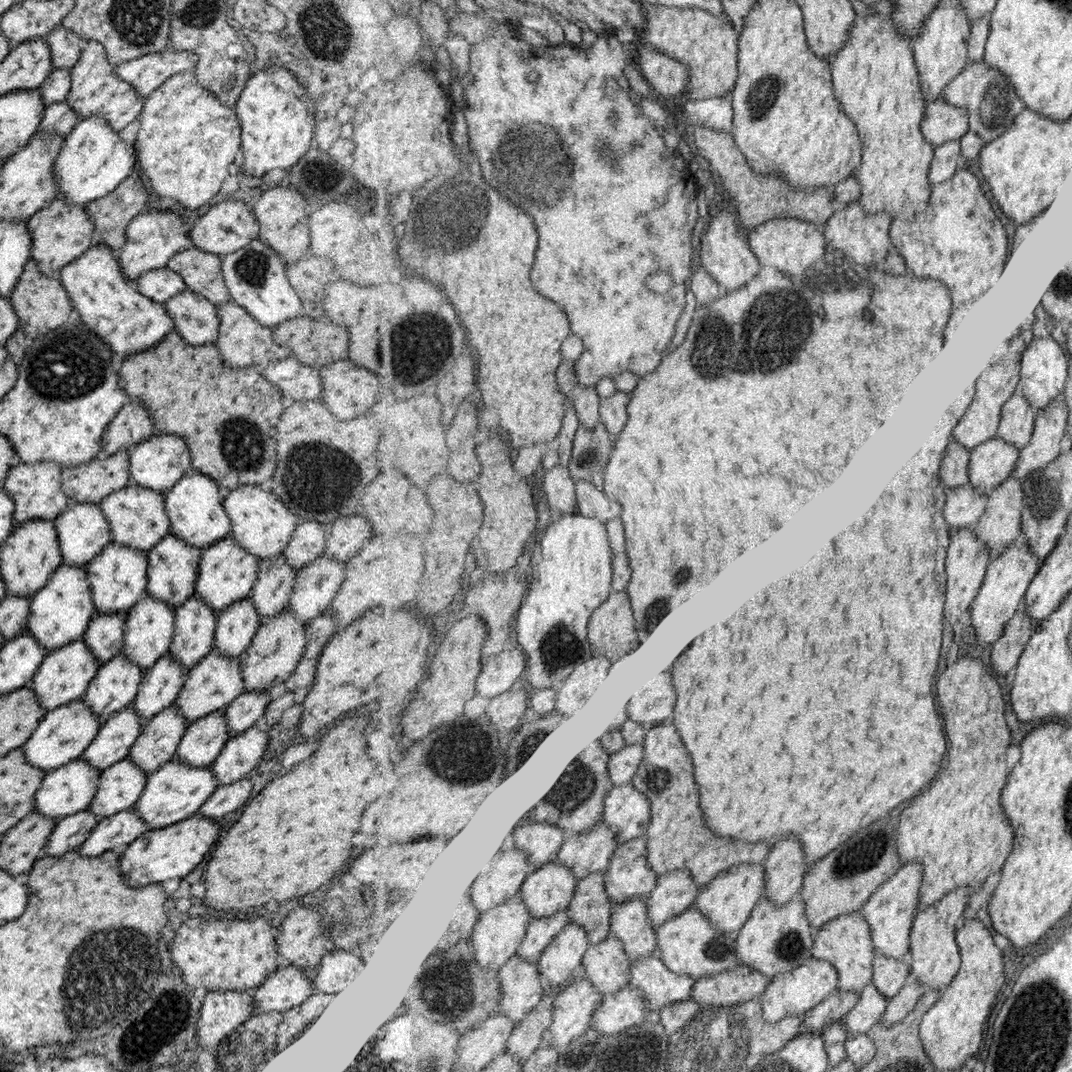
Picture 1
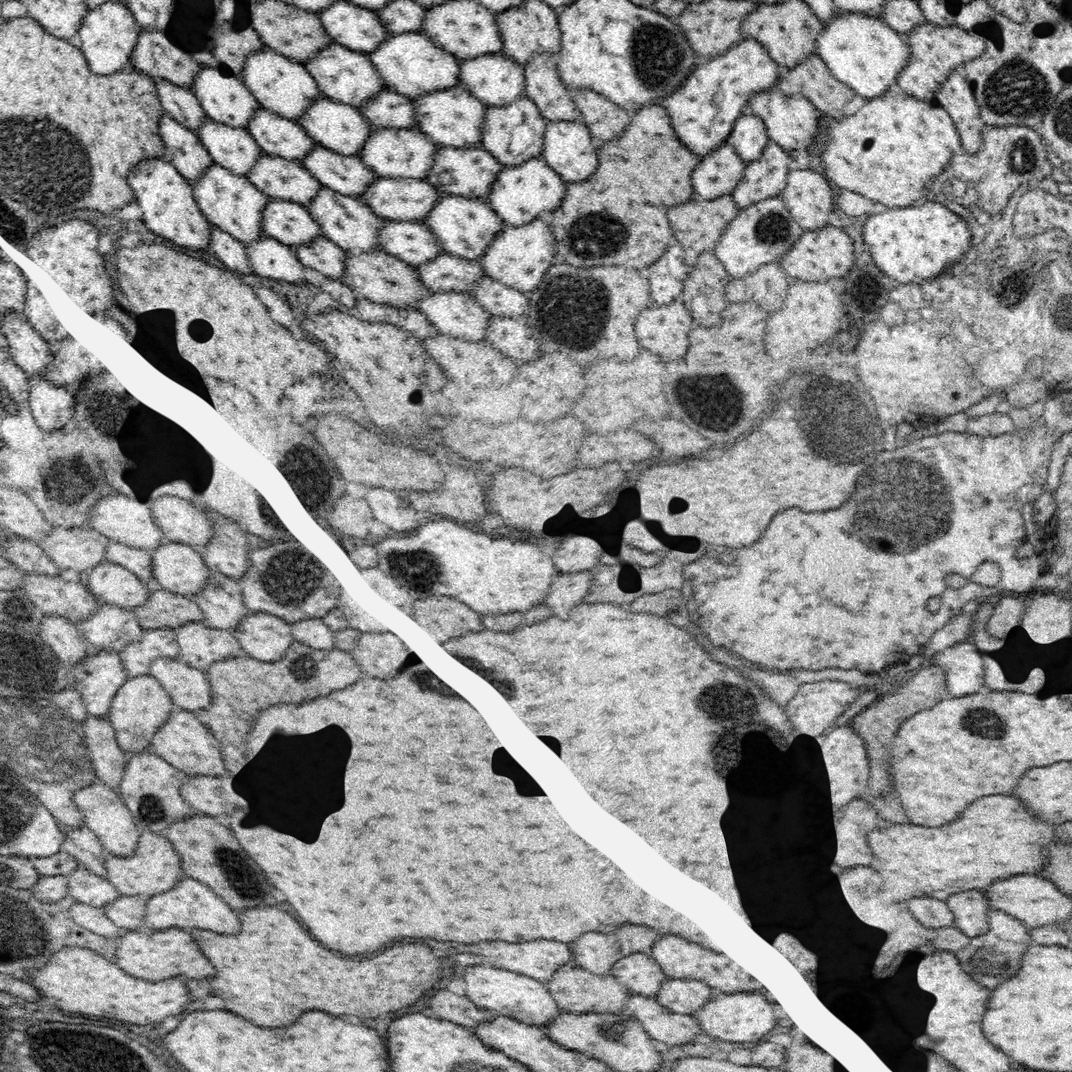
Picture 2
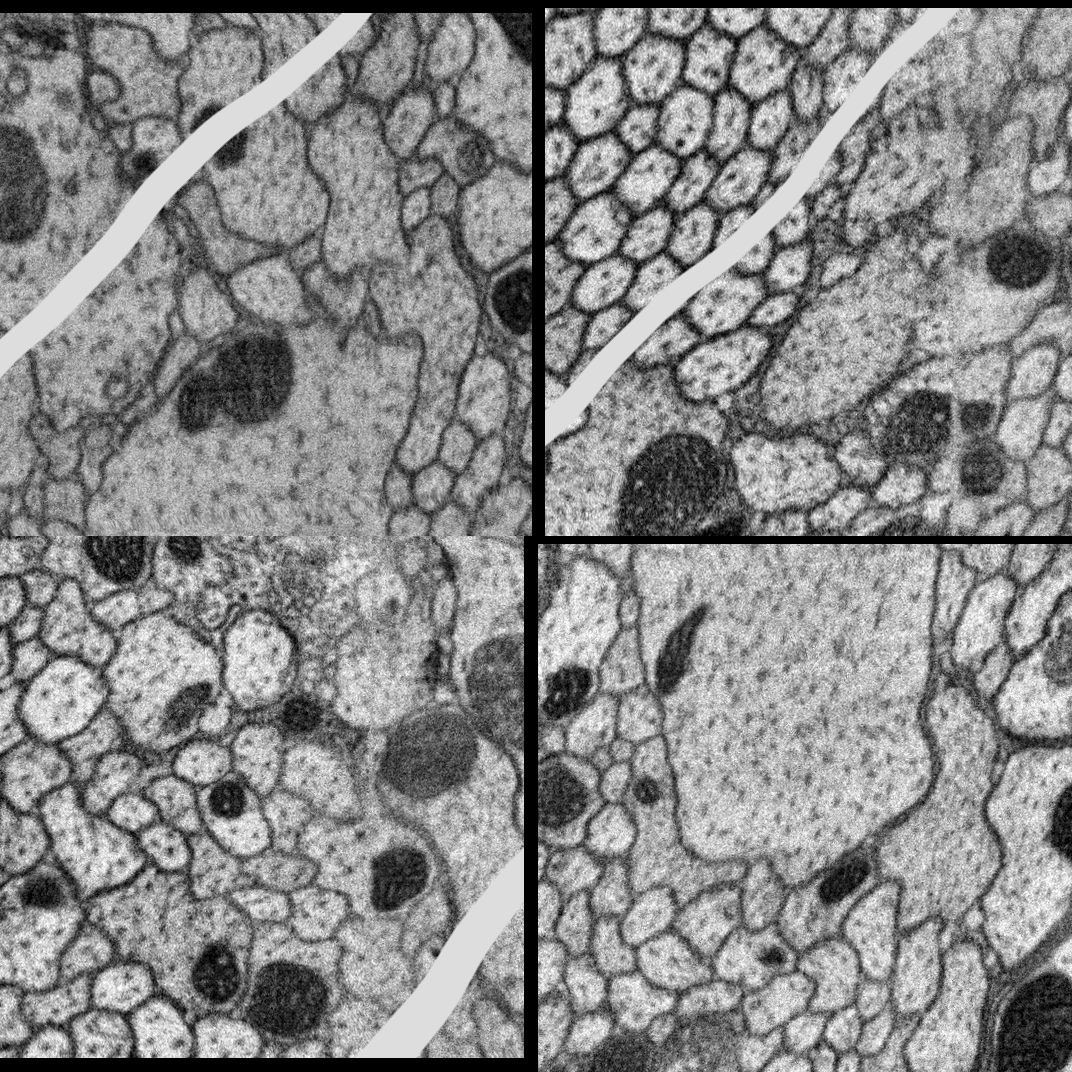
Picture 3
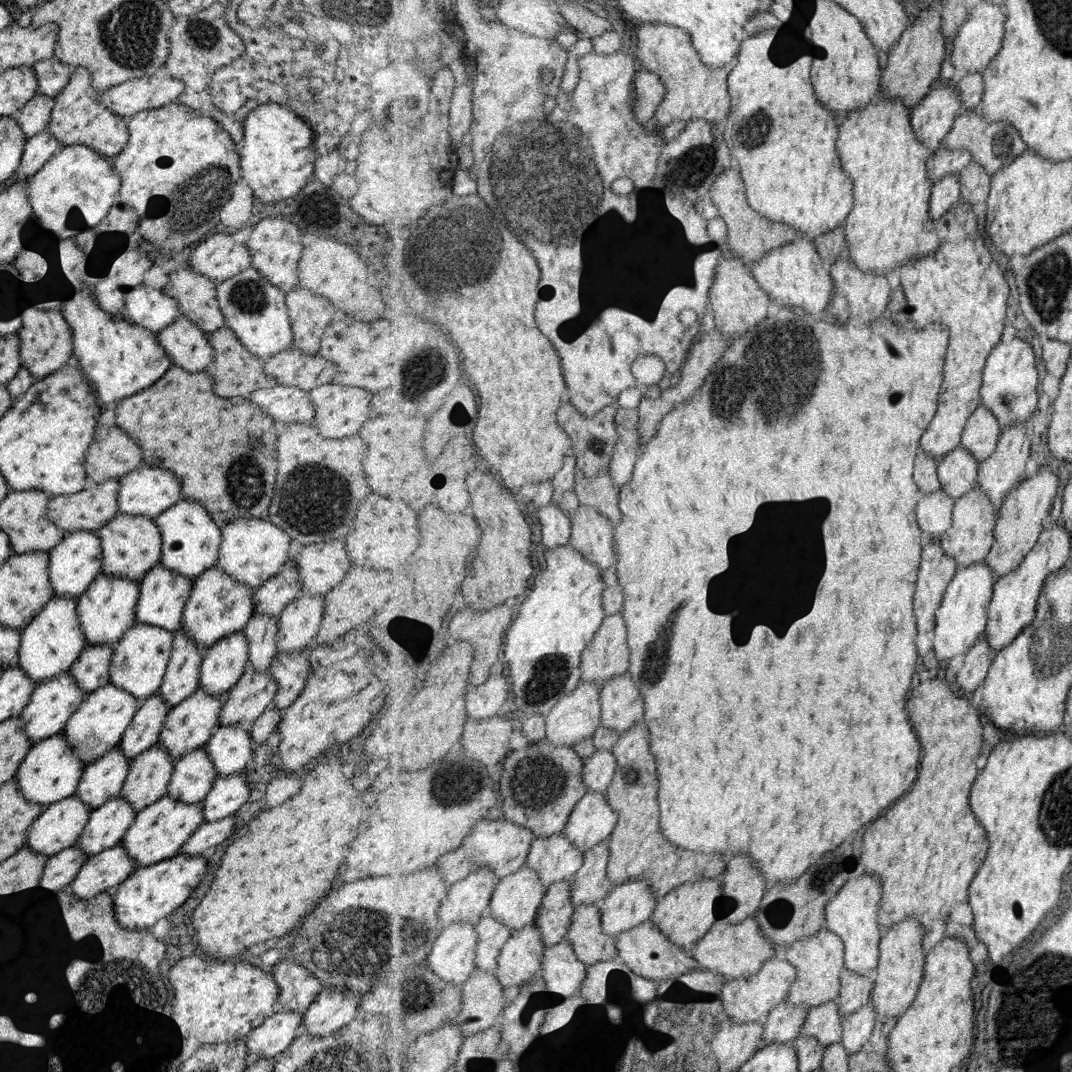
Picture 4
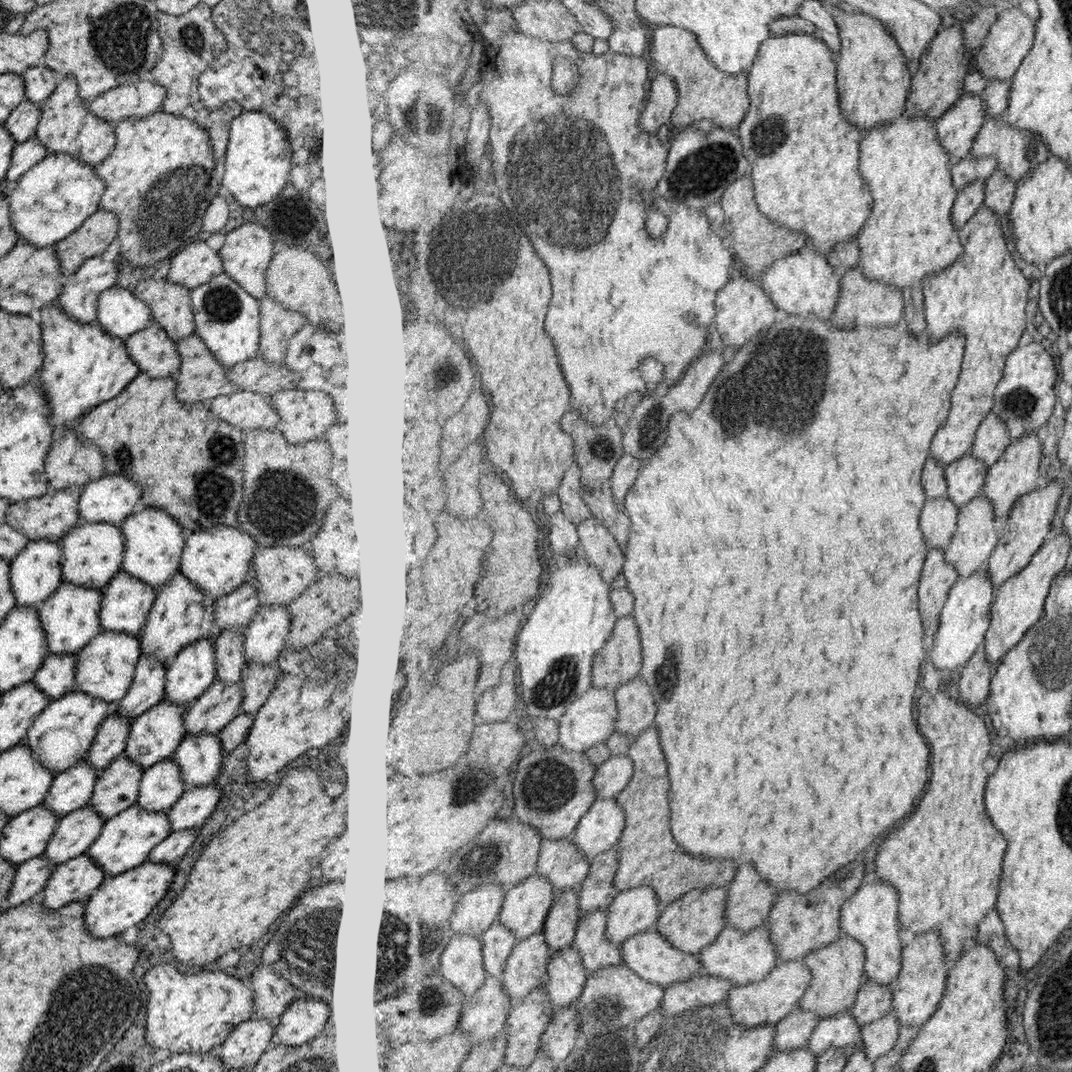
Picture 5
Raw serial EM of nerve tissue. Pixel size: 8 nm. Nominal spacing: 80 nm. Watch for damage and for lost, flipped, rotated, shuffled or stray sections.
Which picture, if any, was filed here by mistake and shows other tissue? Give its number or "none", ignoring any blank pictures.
none

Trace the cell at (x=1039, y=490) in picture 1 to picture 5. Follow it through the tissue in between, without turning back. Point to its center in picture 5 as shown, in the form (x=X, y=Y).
(x=1030, y=526)

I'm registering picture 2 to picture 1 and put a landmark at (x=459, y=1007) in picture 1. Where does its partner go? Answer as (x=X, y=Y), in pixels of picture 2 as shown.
(x=60, y=497)

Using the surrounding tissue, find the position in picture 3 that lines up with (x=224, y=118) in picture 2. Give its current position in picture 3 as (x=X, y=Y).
(x=632, y=277)

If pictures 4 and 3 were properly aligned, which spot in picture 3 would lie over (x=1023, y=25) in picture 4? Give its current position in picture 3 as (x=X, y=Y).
(x=488, y=43)

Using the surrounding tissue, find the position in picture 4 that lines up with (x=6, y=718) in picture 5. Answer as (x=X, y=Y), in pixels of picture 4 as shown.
(x=33, y=717)

